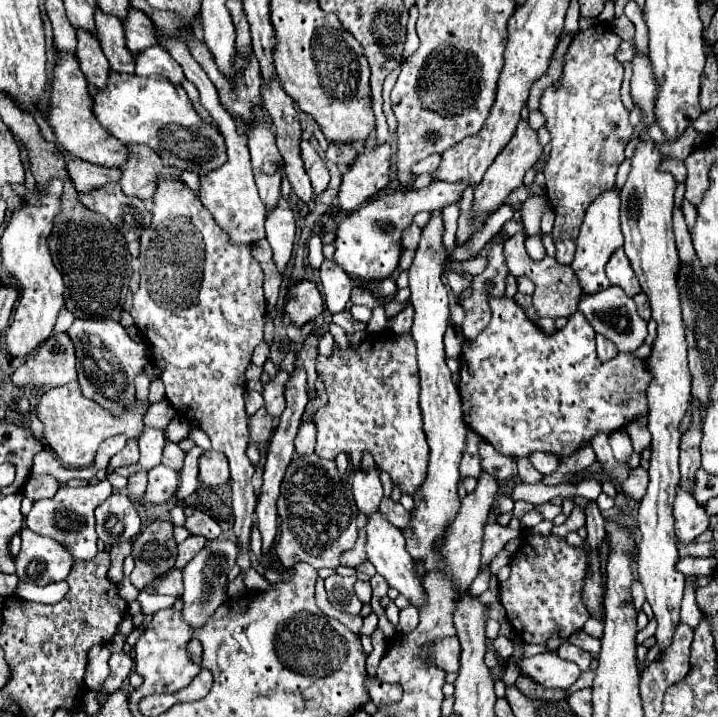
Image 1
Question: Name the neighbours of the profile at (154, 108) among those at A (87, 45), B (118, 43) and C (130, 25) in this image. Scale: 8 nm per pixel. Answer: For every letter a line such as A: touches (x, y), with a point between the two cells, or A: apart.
A: touches (106, 84)
B: touches (127, 73)
C: touches (148, 48)

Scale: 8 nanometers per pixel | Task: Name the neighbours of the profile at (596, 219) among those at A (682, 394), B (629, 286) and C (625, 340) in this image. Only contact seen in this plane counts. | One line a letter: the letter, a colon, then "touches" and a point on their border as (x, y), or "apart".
A: touches (620, 218)
B: touches (607, 263)
C: touches (597, 291)

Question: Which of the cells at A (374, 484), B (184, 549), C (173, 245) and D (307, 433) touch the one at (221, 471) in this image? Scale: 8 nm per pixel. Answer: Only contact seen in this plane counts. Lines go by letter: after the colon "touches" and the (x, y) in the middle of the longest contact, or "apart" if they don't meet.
A: apart
B: apart
C: touches (227, 460)
D: apart

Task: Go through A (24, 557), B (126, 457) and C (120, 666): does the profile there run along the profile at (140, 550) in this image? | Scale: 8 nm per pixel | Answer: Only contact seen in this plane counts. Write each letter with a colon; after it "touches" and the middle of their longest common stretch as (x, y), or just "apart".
A: apart
B: apart
C: apart

